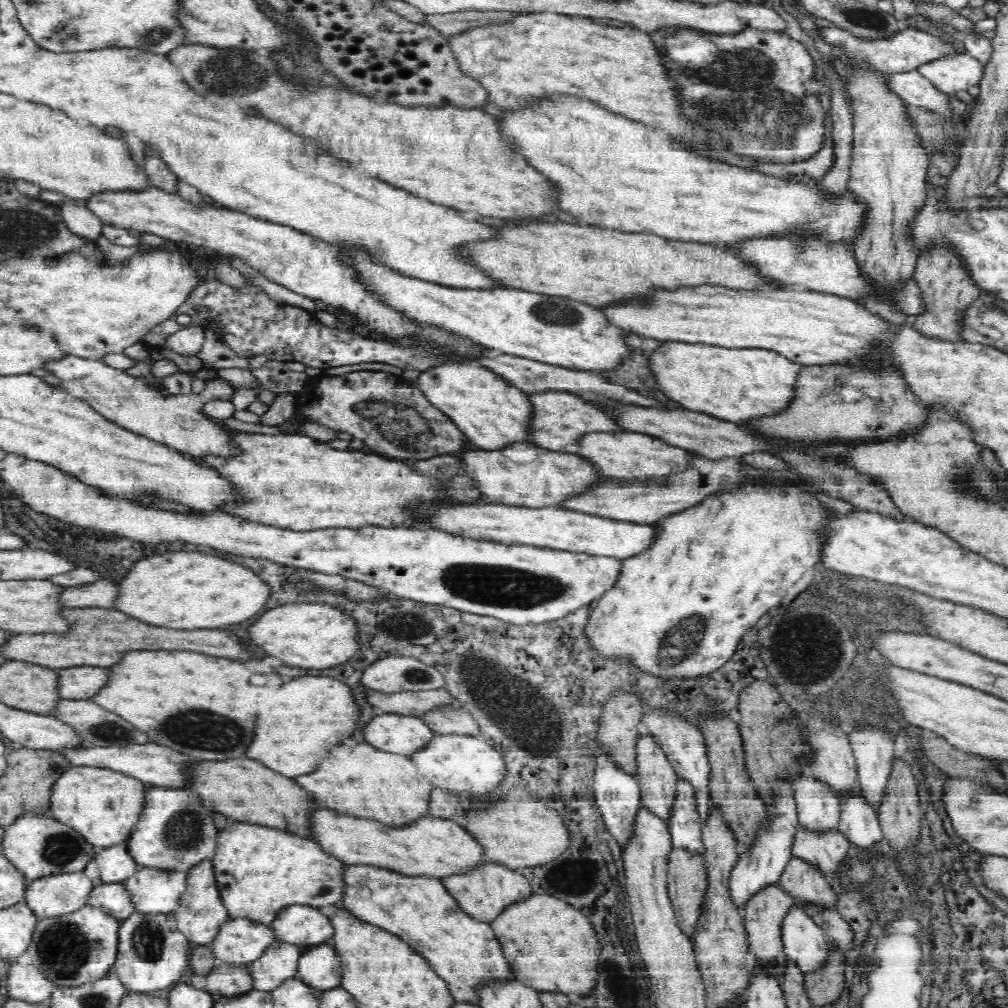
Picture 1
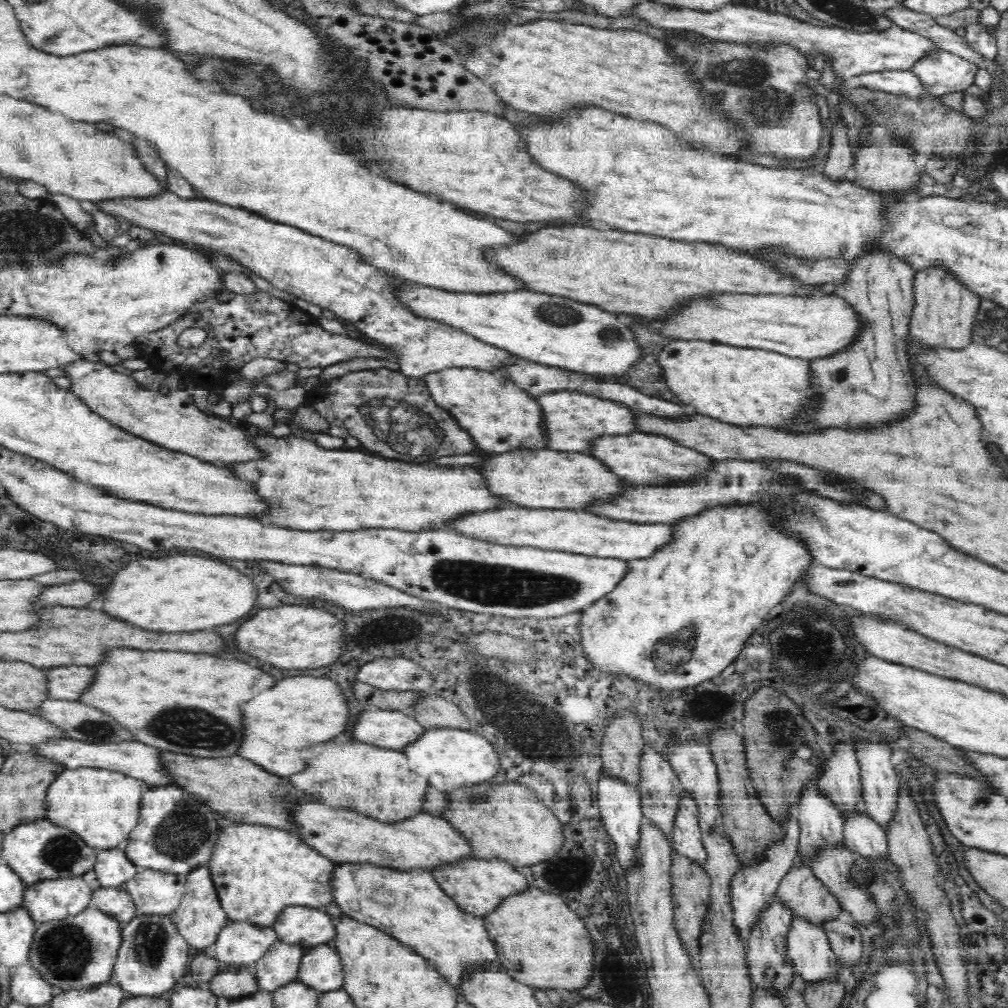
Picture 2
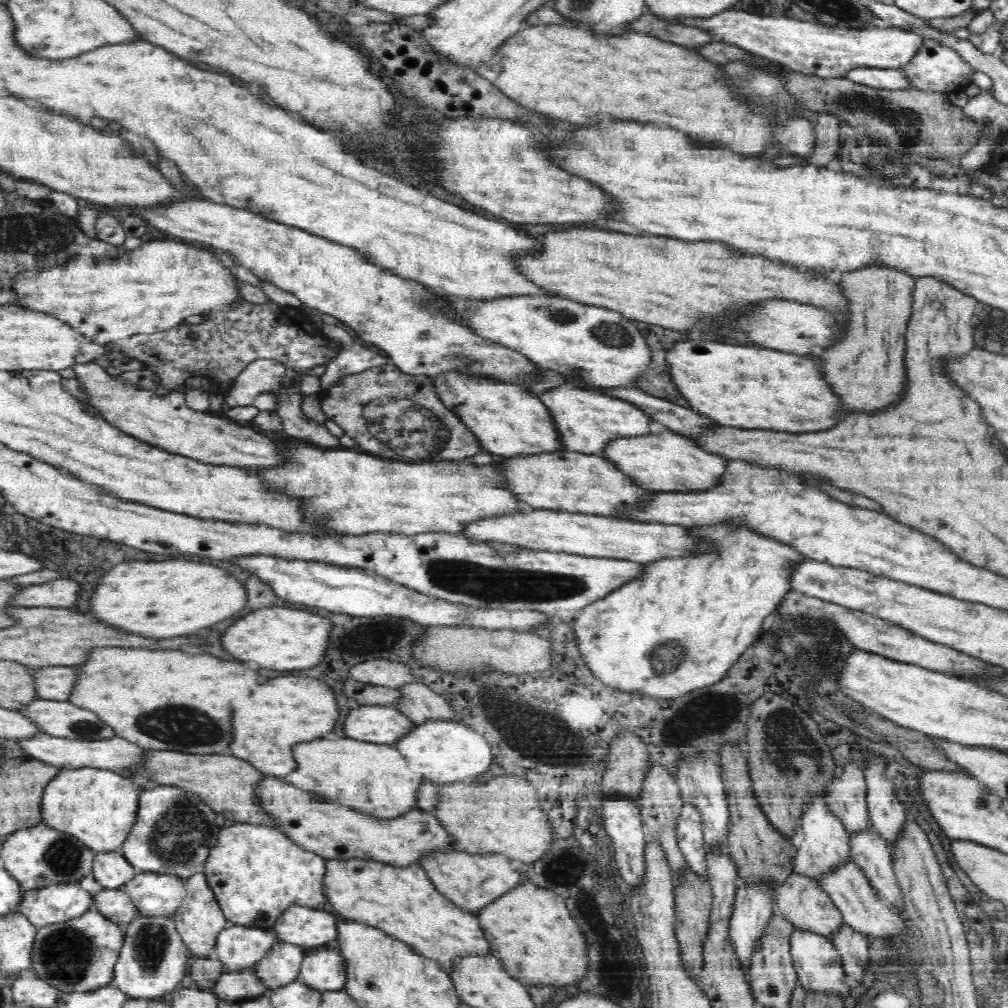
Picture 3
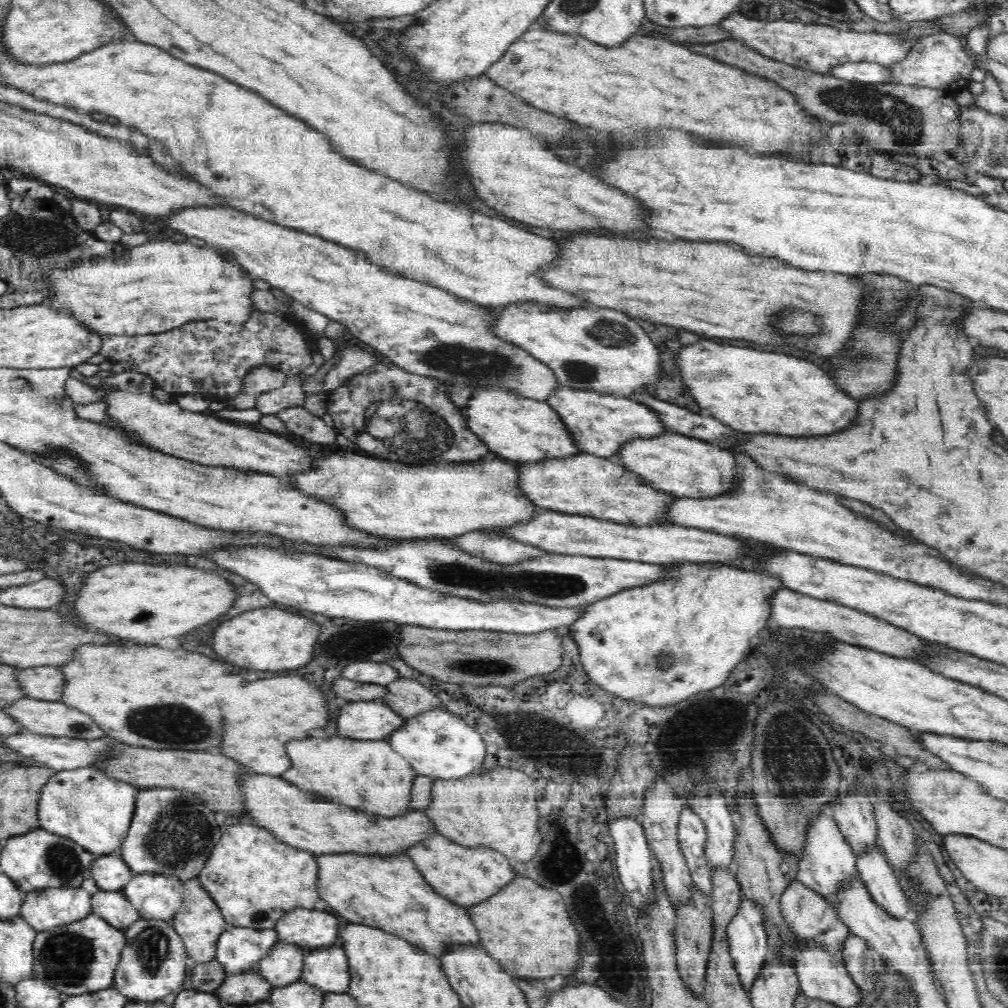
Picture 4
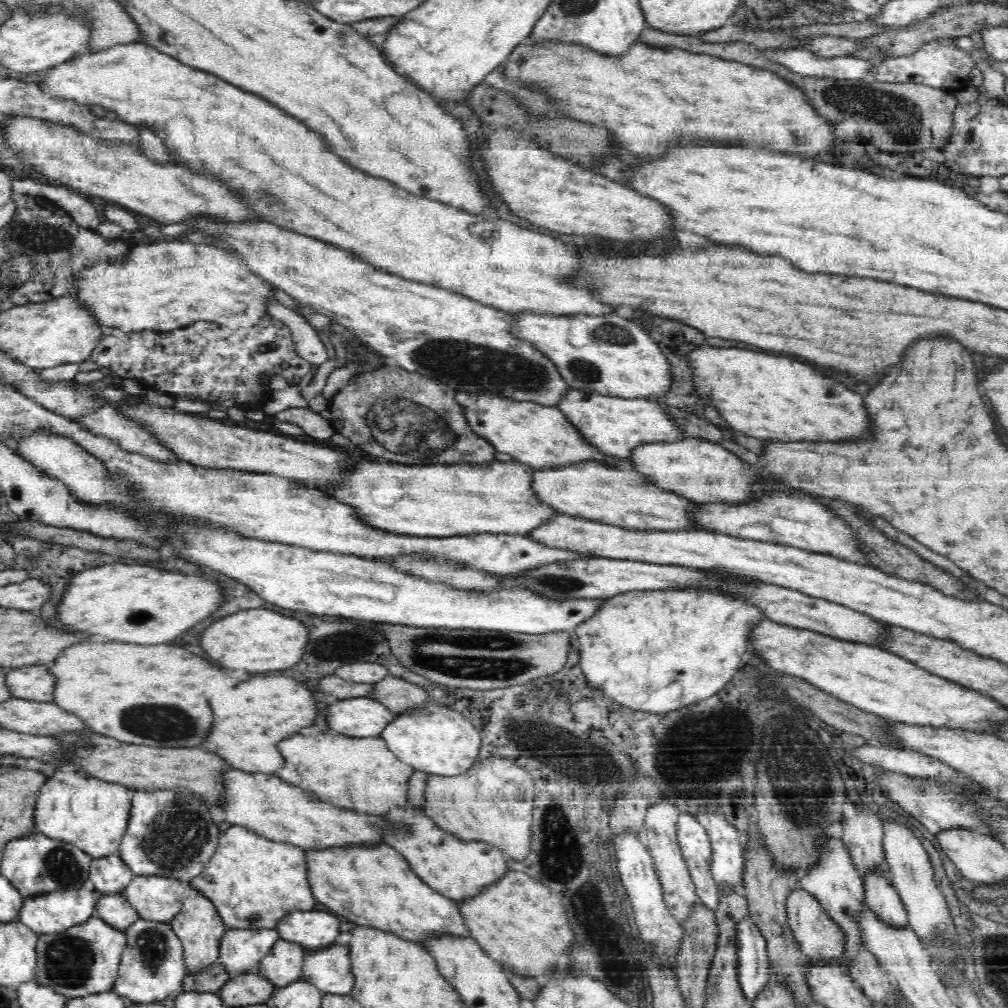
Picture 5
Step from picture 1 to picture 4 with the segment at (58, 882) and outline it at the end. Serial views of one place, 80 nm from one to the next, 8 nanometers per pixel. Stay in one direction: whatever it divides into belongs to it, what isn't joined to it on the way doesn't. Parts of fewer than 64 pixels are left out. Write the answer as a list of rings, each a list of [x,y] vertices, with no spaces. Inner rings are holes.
[[[56,886],[23,892],[19,914],[36,931],[47,930],[85,918],[91,913],[91,898],[81,886]]]

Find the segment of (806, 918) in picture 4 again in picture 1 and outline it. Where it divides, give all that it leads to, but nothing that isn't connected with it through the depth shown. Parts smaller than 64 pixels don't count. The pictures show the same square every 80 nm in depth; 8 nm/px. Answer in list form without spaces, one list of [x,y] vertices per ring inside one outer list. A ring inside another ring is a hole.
[[[792,855],[780,874],[779,882],[795,900],[805,900],[805,902],[809,900],[833,907],[834,893],[826,877],[828,875],[818,867],[818,864],[812,864],[806,859]]]

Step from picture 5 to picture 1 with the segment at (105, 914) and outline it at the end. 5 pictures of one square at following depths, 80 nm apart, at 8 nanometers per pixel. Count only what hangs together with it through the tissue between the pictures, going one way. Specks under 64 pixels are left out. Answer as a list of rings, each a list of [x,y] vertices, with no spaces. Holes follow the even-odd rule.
[[[124,881],[102,882],[91,890],[87,904],[103,910],[119,922],[127,920],[135,911],[133,893],[125,887]]]

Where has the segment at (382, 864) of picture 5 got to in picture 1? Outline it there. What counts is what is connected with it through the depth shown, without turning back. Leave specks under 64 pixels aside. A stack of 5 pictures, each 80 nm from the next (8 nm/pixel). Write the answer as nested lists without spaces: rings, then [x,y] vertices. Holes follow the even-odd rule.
[[[349,865],[345,879],[347,891],[340,904],[410,943],[446,981],[455,1001],[480,1005],[482,988],[516,981],[494,928],[463,911],[443,881],[407,877],[372,865]]]

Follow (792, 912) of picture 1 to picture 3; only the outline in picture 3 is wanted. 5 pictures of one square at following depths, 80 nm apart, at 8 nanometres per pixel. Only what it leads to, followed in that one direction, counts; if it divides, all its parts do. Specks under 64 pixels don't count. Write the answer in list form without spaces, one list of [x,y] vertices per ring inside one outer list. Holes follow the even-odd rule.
[[[796,926],[790,934],[790,956],[797,972],[797,982],[807,990],[840,990],[846,997],[848,986],[844,985],[844,969],[838,951],[834,949],[828,937],[814,930]]]

